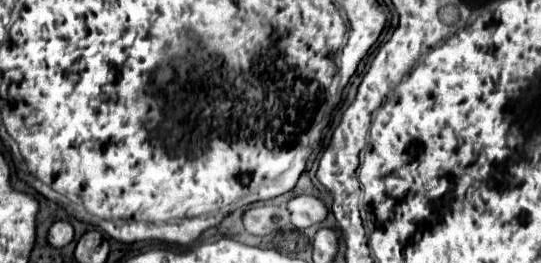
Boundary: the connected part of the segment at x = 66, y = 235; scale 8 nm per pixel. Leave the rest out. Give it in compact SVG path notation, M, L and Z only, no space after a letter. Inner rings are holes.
M57 221L47 233L47 241L51 247L65 247L73 241L73 227L67 221Z

